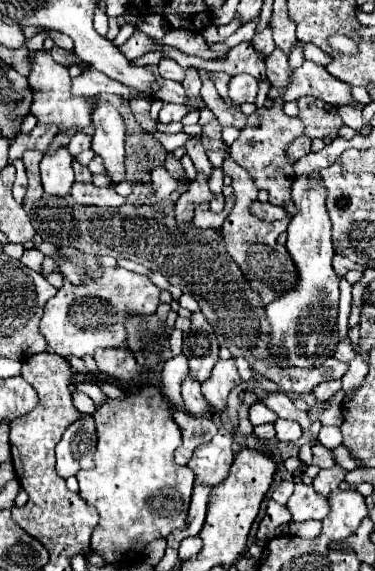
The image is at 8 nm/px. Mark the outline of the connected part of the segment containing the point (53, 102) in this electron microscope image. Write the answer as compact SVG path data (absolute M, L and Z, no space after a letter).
M30 51L30 59L32 59L32 69L28 75L28 83L34 91L32 115L38 119L38 125L42 125L42 127L54 125L60 129L60 133L68 131L72 127L76 127L78 131L86 129L92 123L90 105L86 103L86 99L72 95L68 67L56 63L48 51Z

